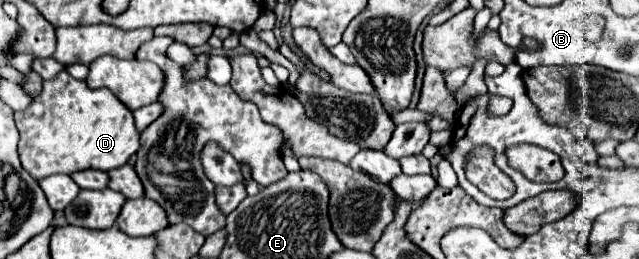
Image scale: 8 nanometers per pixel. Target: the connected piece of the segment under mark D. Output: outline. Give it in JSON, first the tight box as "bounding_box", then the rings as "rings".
{"bounding_box":[16,71,140,181],"rings":[[[60,71],[54,79],[42,83],[42,93],[30,103],[28,111],[18,113],[16,127],[20,131],[20,143],[18,153],[22,167],[38,181],[42,177],[54,175],[54,173],[74,173],[84,169],[100,169],[100,171],[112,171],[122,167],[130,155],[138,151],[138,139],[140,133],[134,127],[132,113],[110,93],[108,89],[92,91],[84,81],[78,81],[70,77],[66,71]]]}

